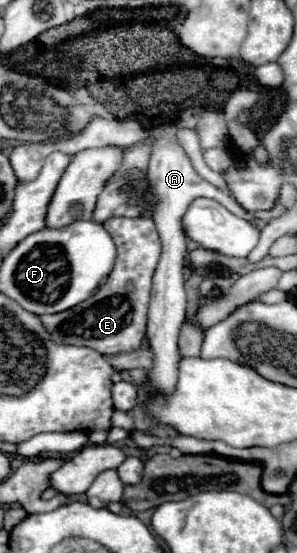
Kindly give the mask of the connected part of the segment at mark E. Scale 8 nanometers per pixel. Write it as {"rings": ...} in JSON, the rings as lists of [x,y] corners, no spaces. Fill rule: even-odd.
{"rings":[[[149,216],[109,218],[103,222],[103,226],[117,246],[117,260],[107,282],[89,300],[71,310],[41,316],[41,320],[57,342],[89,346],[101,354],[125,354],[139,350],[145,334],[151,280],[161,252],[159,232]]]}

